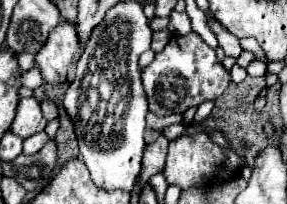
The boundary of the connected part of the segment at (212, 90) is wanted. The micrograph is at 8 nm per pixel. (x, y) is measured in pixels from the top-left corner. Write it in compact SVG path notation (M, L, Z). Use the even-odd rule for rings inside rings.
M196 33L184 37L172 37L162 53L156 53L154 61L142 69L142 83L148 99L148 109L154 115L184 113L190 107L198 107L204 101L216 101L230 85L230 73L216 59L210 49Z

